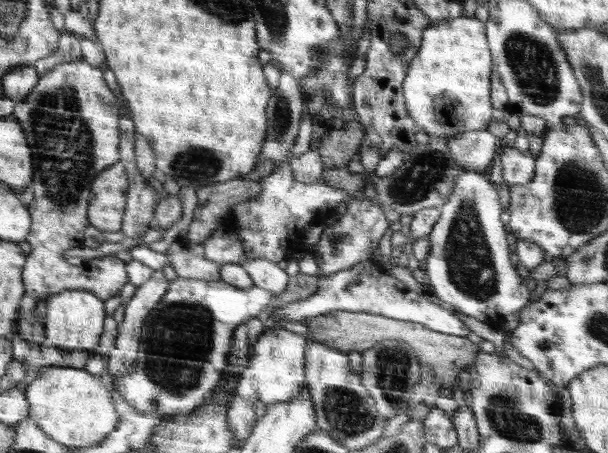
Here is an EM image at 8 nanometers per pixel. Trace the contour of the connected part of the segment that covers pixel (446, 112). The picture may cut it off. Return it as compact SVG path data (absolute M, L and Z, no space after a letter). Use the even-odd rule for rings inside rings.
M458 17L424 29L420 49L412 59L403 82L403 96L409 116L428 135L450 139L465 132L487 130L492 121L490 73L494 59L487 41L487 26L476 17Z

